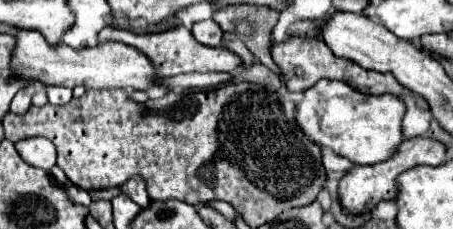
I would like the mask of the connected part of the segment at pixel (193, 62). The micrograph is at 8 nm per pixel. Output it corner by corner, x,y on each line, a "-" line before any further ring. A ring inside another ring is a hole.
107,26
101,30
99,38
101,38
101,42
103,40
117,40
117,42
129,44
133,48
139,48
155,64
159,78
167,78
167,76
175,76
175,74
183,74
183,72
233,72
235,68
243,66
243,60
235,52
221,48
221,46
209,48
209,46
197,42
193,38
191,30
187,30
185,26
177,26
177,28
161,32
161,34
145,34
145,36
137,36
137,34
131,34
127,30

